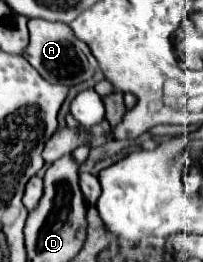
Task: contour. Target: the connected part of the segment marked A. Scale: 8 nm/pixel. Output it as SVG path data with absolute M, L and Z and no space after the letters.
M30 19L28 21L28 31L30 31L30 41L28 47L24 49L24 59L50 83L60 83L60 85L78 85L86 79L90 79L96 73L96 59L92 57L88 45L84 45L72 29L64 23L52 23L52 21L42 21L42 19Z

